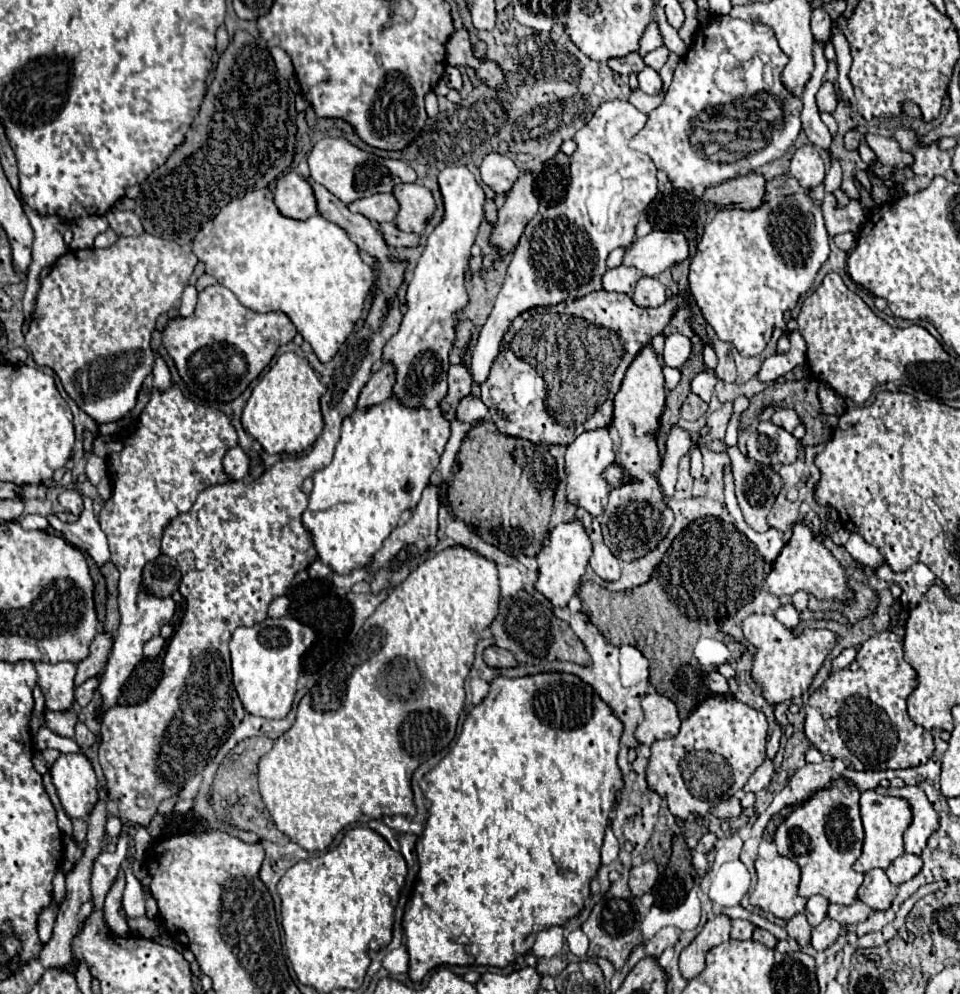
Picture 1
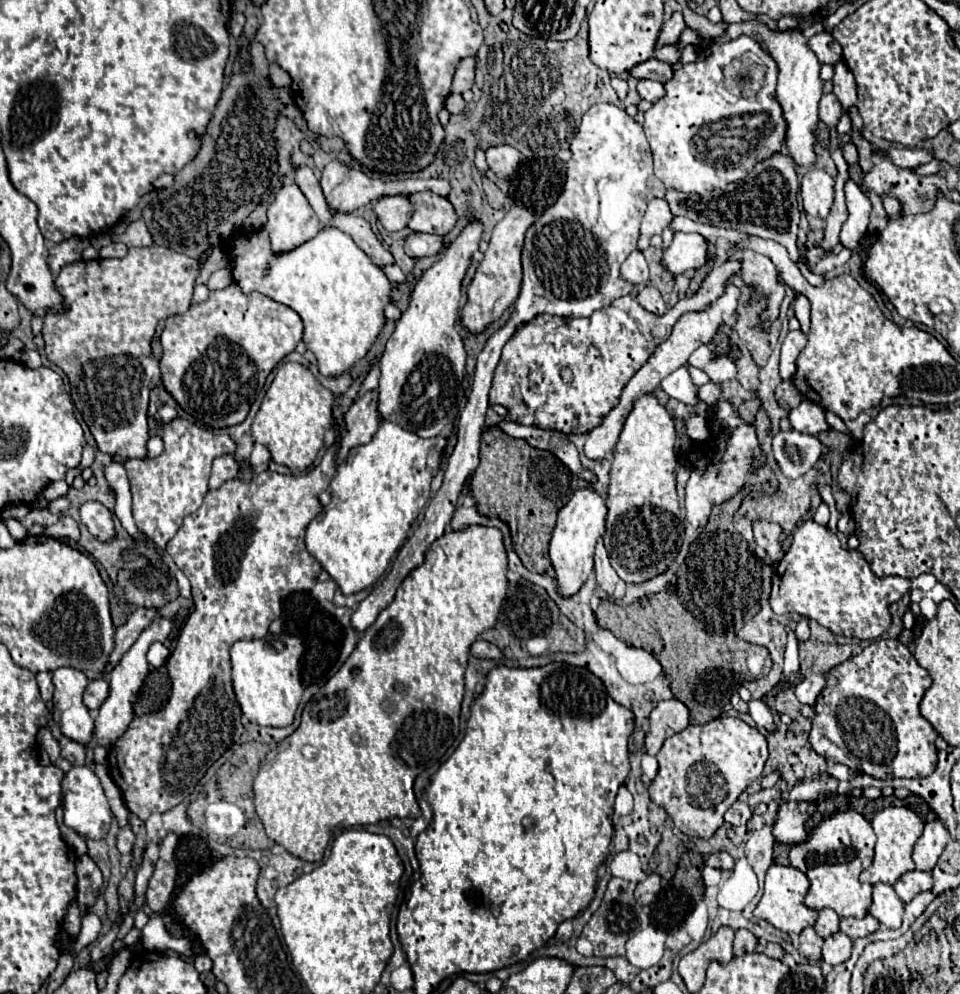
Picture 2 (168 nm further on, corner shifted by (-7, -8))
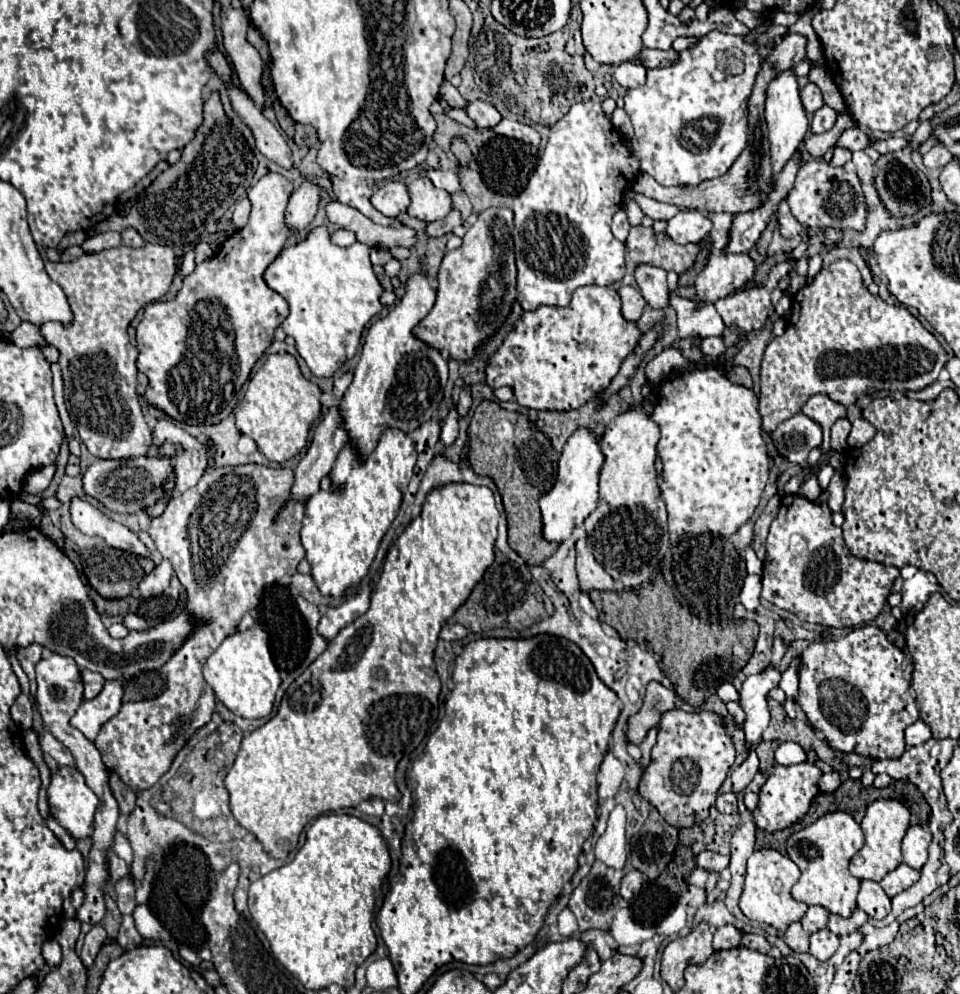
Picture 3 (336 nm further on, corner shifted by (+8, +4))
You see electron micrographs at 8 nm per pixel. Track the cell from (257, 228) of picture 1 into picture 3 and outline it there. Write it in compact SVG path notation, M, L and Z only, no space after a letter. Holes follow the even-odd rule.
M315 226L301 242L283 248L279 256L269 264L263 278L271 290L275 290L287 300L291 312L281 324L281 328L285 330L285 334L295 338L299 356L305 360L305 364L317 378L333 376L347 360L355 356L363 328L383 308L379 302L383 288L373 272L373 264L369 260L369 246L357 242L349 248L339 248L331 242L331 232L327 230L327 226Z

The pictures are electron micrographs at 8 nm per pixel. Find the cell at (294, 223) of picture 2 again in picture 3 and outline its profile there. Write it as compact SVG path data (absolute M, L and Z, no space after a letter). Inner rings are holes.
M263 176L247 190L247 198L251 202L247 226L227 238L217 256L201 262L191 276L185 276L183 288L173 300L145 306L145 316L137 326L137 368L149 378L149 388L145 392L147 402L161 408L171 418L185 424L217 424L227 418L237 404L237 394L249 378L253 364L273 342L275 328L287 318L289 306L285 298L265 284L263 272L283 250L291 234L289 226L285 224L285 208L291 194L293 184L285 176Z

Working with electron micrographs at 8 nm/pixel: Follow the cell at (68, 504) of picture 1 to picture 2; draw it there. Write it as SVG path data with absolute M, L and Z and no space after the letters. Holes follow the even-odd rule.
M84 502L80 506L80 518L82 524L88 528L88 532L98 538L100 542L112 542L116 536L114 522L112 522L112 512L100 504L100 502Z

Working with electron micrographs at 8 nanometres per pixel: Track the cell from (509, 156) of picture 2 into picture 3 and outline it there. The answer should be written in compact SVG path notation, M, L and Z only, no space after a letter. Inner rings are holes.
M475 100L467 106L467 116L475 122L477 132L485 132L491 130L493 126L497 126L501 122L501 114L495 106L491 106L489 102L483 100Z

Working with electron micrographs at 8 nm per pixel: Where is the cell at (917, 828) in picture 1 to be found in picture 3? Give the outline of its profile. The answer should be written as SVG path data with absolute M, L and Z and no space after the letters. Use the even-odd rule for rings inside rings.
M911 826L903 838L903 862L919 870L927 860L927 846L931 842L931 832L927 826Z

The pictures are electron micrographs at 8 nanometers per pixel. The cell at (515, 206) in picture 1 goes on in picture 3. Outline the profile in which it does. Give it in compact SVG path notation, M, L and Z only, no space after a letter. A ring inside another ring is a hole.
M487 208L479 214L477 222L463 236L463 244L457 250L445 254L439 268L439 286L437 286L437 302L433 310L415 326L413 334L427 342L429 346L441 350L449 358L469 360L475 354L475 348L487 340L507 318L511 312L511 304L517 298L515 290L515 256L513 256L513 212L509 208Z

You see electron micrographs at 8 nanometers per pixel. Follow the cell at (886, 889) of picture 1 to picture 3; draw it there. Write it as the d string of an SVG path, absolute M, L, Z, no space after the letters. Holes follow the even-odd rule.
M861 880L861 890L857 896L857 906L865 910L871 918L885 918L891 912L891 900L885 894L885 890L879 886L879 882L873 880Z

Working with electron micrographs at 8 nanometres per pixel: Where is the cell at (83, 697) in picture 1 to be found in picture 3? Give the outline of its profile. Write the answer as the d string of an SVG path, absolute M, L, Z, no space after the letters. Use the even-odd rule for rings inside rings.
M81 670L81 682L83 682L83 688L85 688L83 696L89 700L89 698L95 698L101 692L101 688L105 684L105 678L101 674L97 674L97 672Z

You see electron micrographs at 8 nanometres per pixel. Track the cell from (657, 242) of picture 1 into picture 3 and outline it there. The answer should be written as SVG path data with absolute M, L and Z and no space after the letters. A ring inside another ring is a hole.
M691 210L691 212L679 212L671 220L667 220L667 234L677 244L689 244L689 242L701 242L703 236L711 230L711 222L705 214Z

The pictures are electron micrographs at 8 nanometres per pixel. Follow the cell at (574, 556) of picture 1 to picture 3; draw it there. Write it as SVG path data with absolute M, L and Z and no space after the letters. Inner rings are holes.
M579 428L563 448L555 486L551 488L551 492L541 496L541 500L539 500L545 540L563 544L565 540L571 538L575 524L581 524L595 510L597 500L599 500L597 478L599 478L601 464L603 464L603 454L601 454L599 442L595 440L595 434L585 428Z

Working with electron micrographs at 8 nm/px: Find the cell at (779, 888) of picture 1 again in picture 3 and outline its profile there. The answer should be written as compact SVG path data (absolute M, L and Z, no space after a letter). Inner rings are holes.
M755 850L753 856L747 860L747 876L745 886L739 898L739 908L749 920L769 924L779 932L785 932L791 922L797 922L805 916L807 904L795 902L791 896L791 886L799 880L799 868L789 856L779 854L777 850Z

